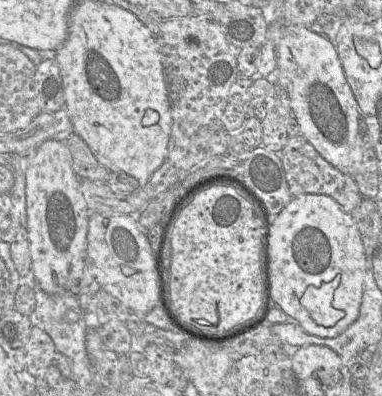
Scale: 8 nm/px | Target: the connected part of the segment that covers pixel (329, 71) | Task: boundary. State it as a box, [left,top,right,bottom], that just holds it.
[276,26,363,175]

